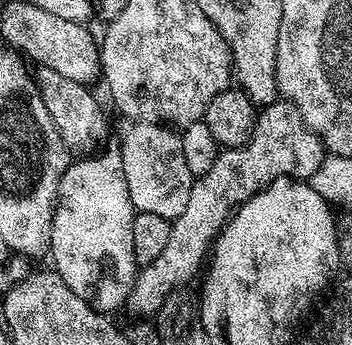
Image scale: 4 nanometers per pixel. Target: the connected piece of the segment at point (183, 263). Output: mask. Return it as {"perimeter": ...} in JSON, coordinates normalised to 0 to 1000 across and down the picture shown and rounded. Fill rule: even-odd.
{"perimeter":[[[815,287],[747,307],[727,330],[716,397],[679,432],[628,429],[597,496],[545,528],[528,612],[489,641],[483,696],[423,768],[386,794],[386,817],[358,875],[386,919],[440,922],[463,872],[500,838],[531,829],[531,814],[582,765],[625,667],[648,649],[665,609],[798,519],[875,519],[909,481],[926,435],[906,397],[866,362],[858,333]]]}

